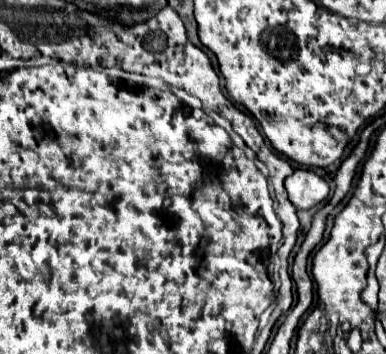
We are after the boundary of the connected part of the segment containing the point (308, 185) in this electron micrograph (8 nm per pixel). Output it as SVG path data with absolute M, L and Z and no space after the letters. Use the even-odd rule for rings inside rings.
M297 168L287 180L285 188L289 192L289 200L295 204L297 210L313 208L315 204L323 202L329 194L327 182L313 170Z

